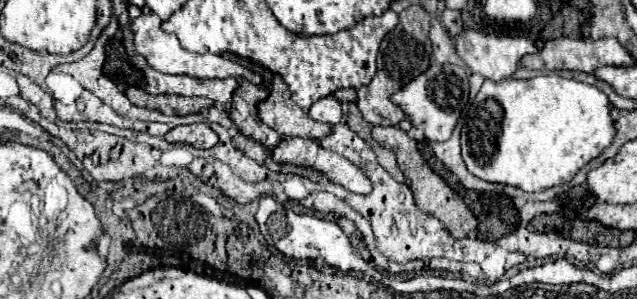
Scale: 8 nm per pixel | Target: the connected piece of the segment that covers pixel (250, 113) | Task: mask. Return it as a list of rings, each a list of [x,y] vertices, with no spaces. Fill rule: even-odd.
[[[242,79],[238,91],[234,93],[230,119],[236,123],[242,135],[252,137],[268,149],[274,149],[282,141],[282,137],[274,129],[264,125],[260,117],[256,117],[256,105],[264,101],[264,97],[268,97],[268,91],[262,85],[254,85]]]

